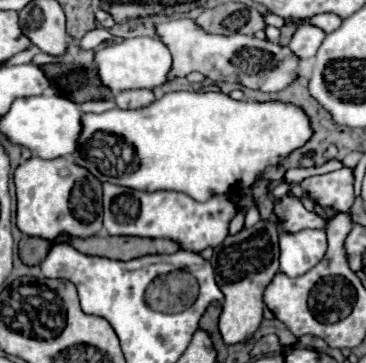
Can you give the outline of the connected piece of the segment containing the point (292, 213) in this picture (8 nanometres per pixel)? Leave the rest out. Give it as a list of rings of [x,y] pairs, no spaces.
[[[284,196],[280,202],[276,202],[274,212],[282,220],[280,232],[298,232],[304,228],[324,228],[326,226],[326,222],[318,214],[306,212],[306,208],[296,196]]]

